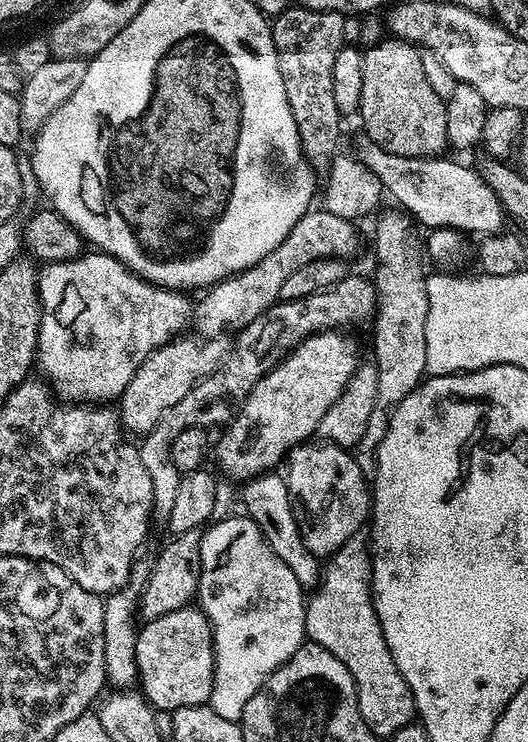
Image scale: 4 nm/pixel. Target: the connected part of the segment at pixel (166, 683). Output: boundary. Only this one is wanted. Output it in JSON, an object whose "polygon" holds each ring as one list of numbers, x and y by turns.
{"polygon":[[199,607,170,610,162,618,147,621,136,638,139,691,153,709,173,713,182,706,208,704,212,699,216,655,212,645,212,624]]}

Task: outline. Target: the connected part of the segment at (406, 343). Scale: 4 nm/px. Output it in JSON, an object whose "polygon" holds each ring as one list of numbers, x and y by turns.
{"polygon":[[395,211,386,213,376,224,376,329,372,332,372,352,376,355,374,363,378,369,378,398,370,413,370,422,366,422,366,430,354,449,358,466,368,478,375,477,376,451,380,449,382,438,386,438,393,407,410,395,427,373,427,280,430,268,426,263,426,244,416,233,417,225,412,217,403,211]]}

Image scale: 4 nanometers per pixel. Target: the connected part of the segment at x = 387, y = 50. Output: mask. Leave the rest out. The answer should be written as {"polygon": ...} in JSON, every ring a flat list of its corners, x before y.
{"polygon":[[395,38,381,39,380,43,371,45,364,52,364,61,362,62,362,102,360,103,360,110,358,113,359,119,364,119,364,128,368,131,367,139,373,144,382,146,382,150,386,150,390,154,398,154,402,158,422,158,427,156,429,158,436,158,441,155,443,148,449,147,447,138,447,110,448,105,445,97,434,94,434,90,430,86,430,78,426,78,426,61,423,60,421,49,417,45,407,40,397,40]]}

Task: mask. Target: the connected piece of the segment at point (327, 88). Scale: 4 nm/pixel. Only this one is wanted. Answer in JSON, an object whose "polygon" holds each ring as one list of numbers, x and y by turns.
{"polygon":[[289,6,270,24,274,50,278,54,278,70,282,70,282,82,290,102,290,114,294,114,305,153,312,158,331,157,340,140,342,117,334,102,334,60,346,47,344,20,345,17,338,12]]}

